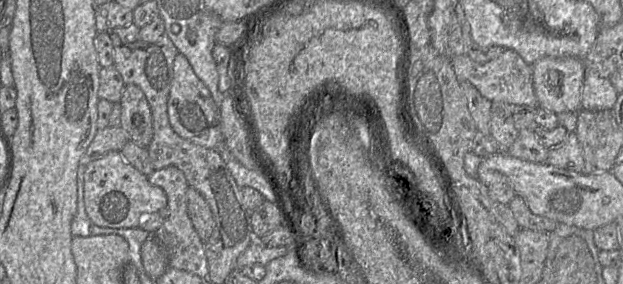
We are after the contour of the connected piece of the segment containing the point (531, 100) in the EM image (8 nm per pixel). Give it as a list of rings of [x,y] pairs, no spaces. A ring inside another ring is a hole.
[[[505,49],[497,58],[479,64],[467,54],[450,56],[458,81],[469,81],[486,99],[514,105],[538,106],[532,82],[532,67],[512,49]]]

